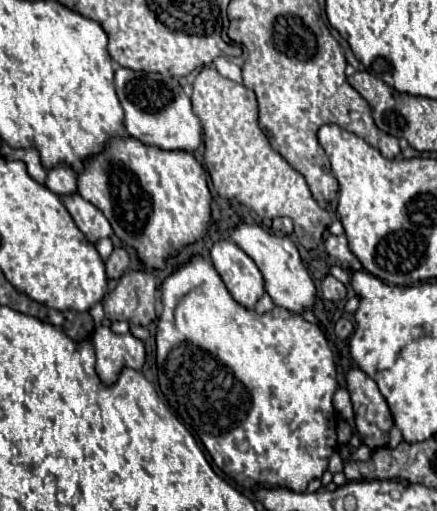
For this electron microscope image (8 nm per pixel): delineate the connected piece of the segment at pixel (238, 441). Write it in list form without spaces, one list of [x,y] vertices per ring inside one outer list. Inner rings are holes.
[[[202,255],[190,257],[172,275],[168,275],[162,281],[160,293],[162,293],[162,315],[156,325],[156,365],[158,365],[160,391],[166,397],[168,405],[176,411],[176,415],[184,421],[184,425],[188,425],[200,437],[202,445],[210,453],[216,467],[220,471],[224,471],[224,475],[228,475],[236,485],[240,485],[240,487],[262,485],[266,489],[286,487],[294,493],[304,493],[306,485],[312,479],[322,477],[322,473],[328,467],[328,459],[336,447],[336,419],[334,419],[334,407],[332,407],[332,395],[338,387],[336,365],[334,365],[332,349],[330,349],[324,333],[320,331],[320,327],[316,323],[308,323],[302,315],[286,311],[282,307],[274,307],[266,315],[258,315],[254,309],[242,307],[240,303],[234,301],[234,297],[226,289],[222,277],[214,269],[214,265]]]

